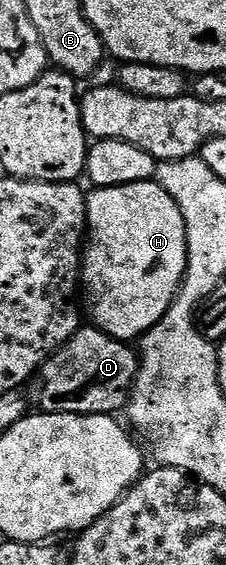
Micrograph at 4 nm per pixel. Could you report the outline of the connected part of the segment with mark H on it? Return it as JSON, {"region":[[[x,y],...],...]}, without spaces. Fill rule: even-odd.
{"region":[[[151,180],[137,182],[136,184],[124,184],[123,186],[104,186],[91,189],[86,200],[86,224],[88,227],[88,241],[84,246],[80,286],[84,291],[84,306],[88,311],[89,321],[91,318],[94,321],[91,323],[97,329],[103,330],[108,336],[119,338],[122,342],[141,339],[142,335],[147,334],[168,312],[168,308],[174,303],[174,297],[178,295],[178,289],[182,287],[182,280],[186,276],[188,244],[186,243],[184,216],[176,204],[176,200],[172,200],[172,196],[168,196],[166,189],[157,180]]]}

